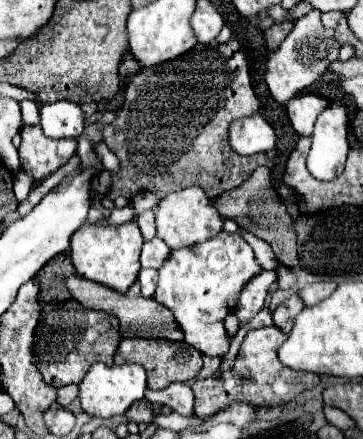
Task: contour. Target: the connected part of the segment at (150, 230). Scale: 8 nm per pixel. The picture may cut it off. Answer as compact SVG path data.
M145 210L137 216L137 224L141 228L141 234L145 240L151 240L155 236L155 220L153 220L153 210Z

